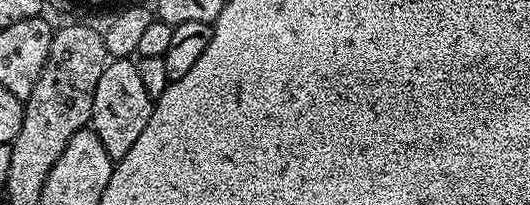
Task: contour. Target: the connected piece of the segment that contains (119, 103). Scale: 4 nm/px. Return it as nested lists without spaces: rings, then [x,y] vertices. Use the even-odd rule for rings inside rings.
[[[131,58],[112,59],[97,82],[89,127],[101,138],[101,146],[105,146],[105,154],[109,154],[113,162],[125,158],[125,154],[133,150],[137,138],[141,138],[141,130],[149,126],[152,107],[153,97],[141,82],[138,63]]]

